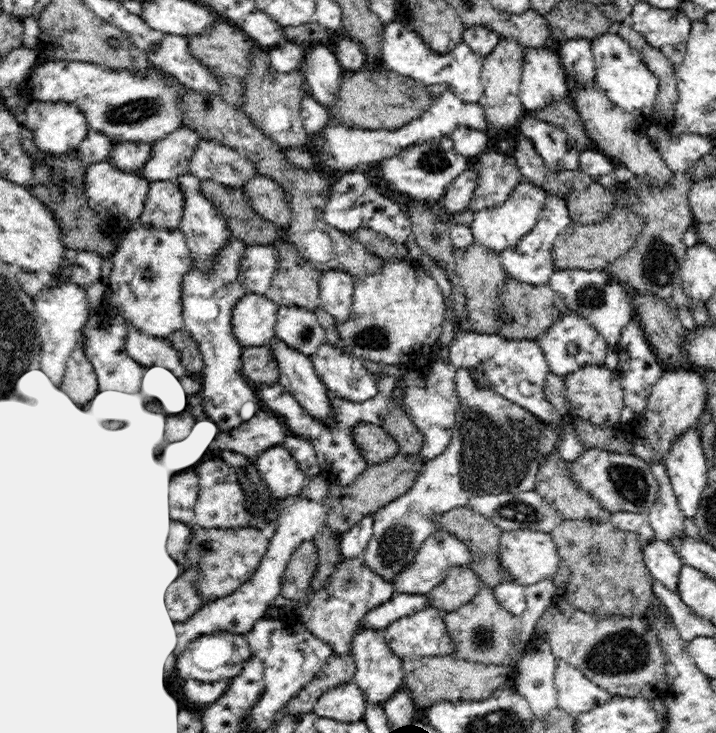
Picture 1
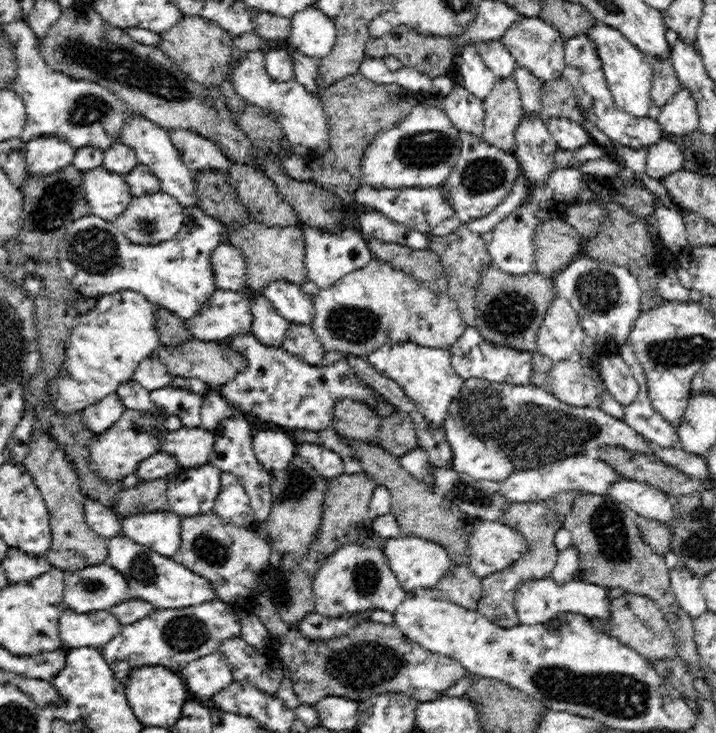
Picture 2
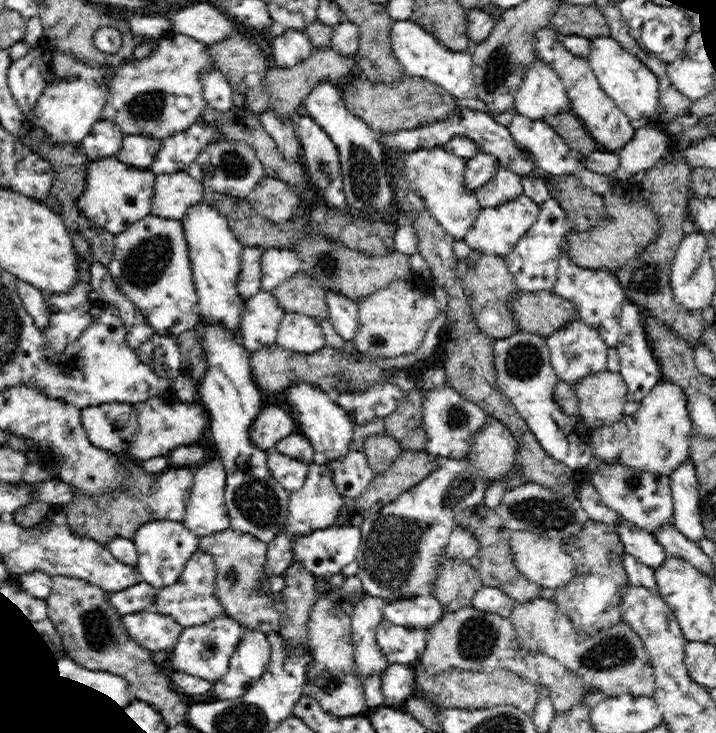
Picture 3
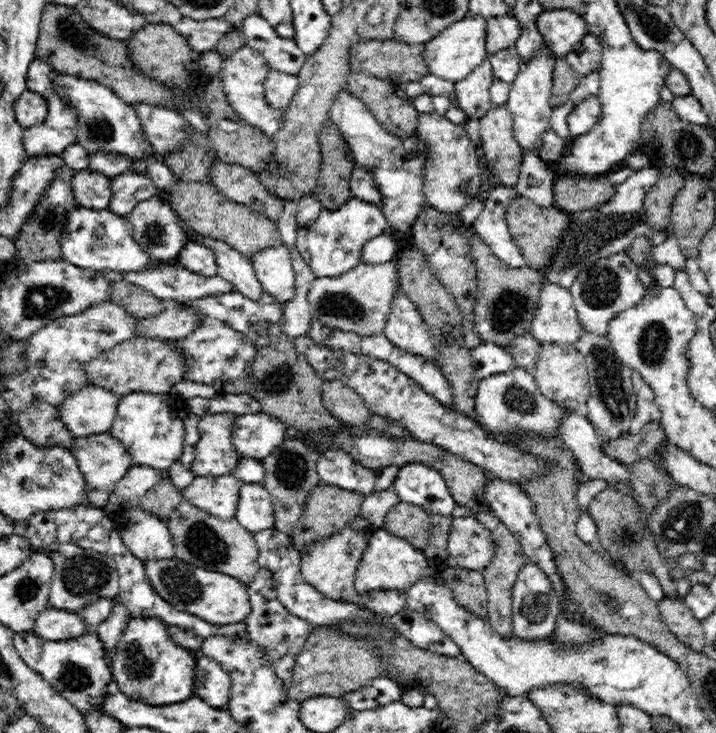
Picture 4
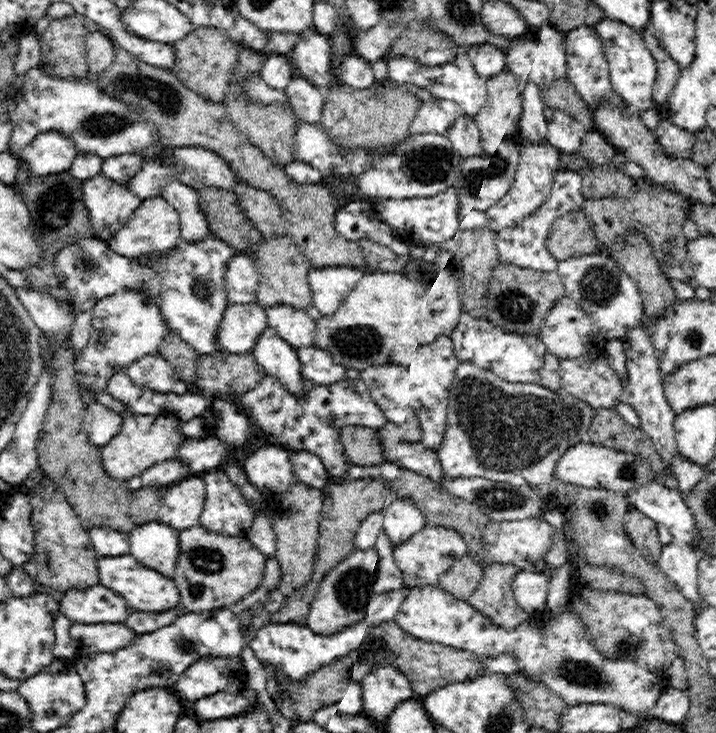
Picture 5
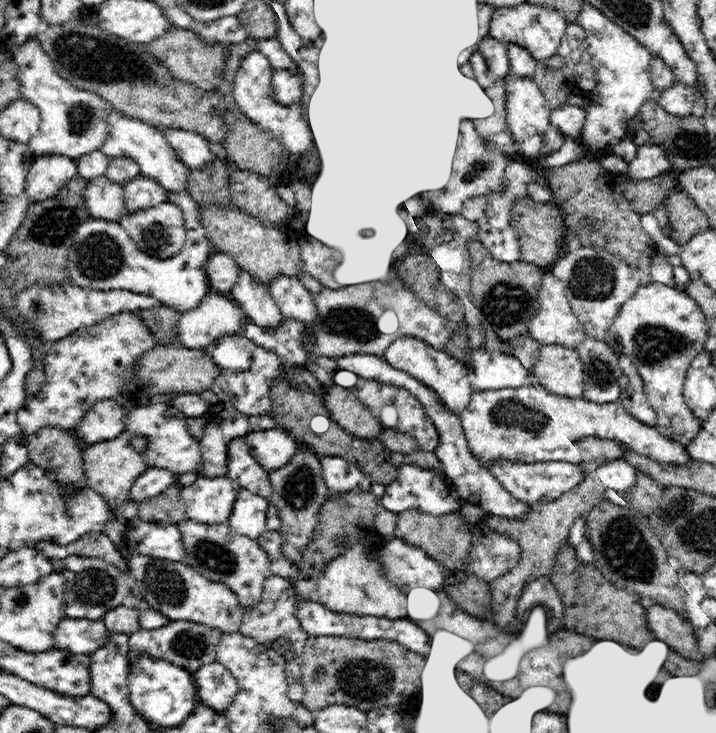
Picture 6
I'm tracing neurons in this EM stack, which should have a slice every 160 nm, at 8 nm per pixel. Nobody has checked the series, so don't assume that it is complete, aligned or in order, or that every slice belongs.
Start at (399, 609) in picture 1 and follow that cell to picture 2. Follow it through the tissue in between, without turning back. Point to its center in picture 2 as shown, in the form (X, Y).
(314, 627)

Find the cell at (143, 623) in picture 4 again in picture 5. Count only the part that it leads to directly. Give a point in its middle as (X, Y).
(148, 719)

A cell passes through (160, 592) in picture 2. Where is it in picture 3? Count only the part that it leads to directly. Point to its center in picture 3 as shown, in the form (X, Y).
(54, 550)

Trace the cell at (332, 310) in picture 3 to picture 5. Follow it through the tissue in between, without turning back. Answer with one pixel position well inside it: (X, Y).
(330, 287)

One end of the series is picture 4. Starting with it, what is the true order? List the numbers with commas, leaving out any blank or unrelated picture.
4, 6, 2, 5, 1, 3

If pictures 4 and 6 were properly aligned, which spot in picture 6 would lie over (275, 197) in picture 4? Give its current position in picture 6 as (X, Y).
(281, 206)

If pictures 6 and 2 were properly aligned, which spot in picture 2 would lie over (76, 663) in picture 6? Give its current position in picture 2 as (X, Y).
(70, 654)

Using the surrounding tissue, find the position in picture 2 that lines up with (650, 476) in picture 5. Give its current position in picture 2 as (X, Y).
(647, 486)

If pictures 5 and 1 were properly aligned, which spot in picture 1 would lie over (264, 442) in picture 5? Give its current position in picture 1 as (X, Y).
(267, 432)

